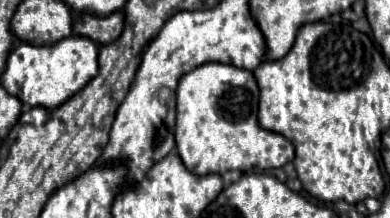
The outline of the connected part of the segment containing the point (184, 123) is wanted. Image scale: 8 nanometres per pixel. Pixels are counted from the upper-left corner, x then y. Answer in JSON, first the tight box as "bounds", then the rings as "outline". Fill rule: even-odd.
{"bounds":[176,62,294,174],"outline":[[[220,62],[198,66],[180,78],[176,112],[176,150],[192,174],[272,170],[294,160],[292,142],[258,124],[258,84],[250,70]]]}

